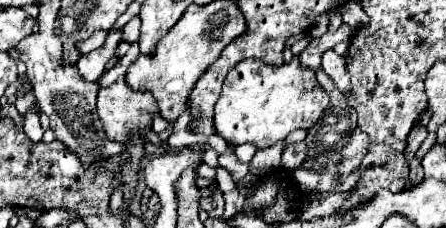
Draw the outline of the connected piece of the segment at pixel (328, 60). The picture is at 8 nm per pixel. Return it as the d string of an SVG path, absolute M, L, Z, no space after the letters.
M333 49L325 51L323 53L323 63L321 63L321 69L333 79L335 87L339 91L349 91L351 83L349 83L349 75L345 71L345 59L341 55L337 55Z

